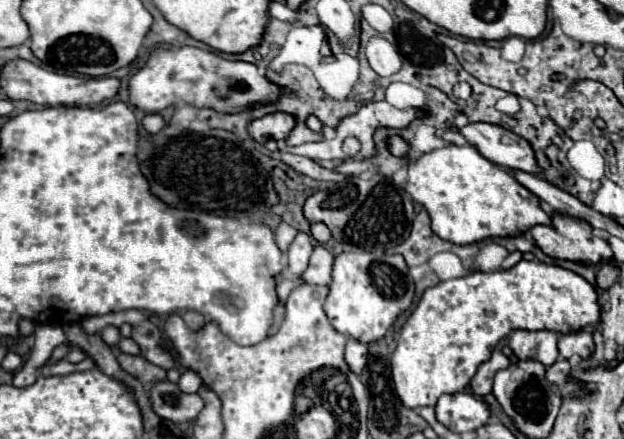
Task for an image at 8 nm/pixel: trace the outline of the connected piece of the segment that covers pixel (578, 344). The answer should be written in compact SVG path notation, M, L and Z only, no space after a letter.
M588 329L582 331L568 331L568 333L560 333L558 339L558 351L564 359L570 359L572 355L580 355L582 359L590 357L594 351L594 341Z

